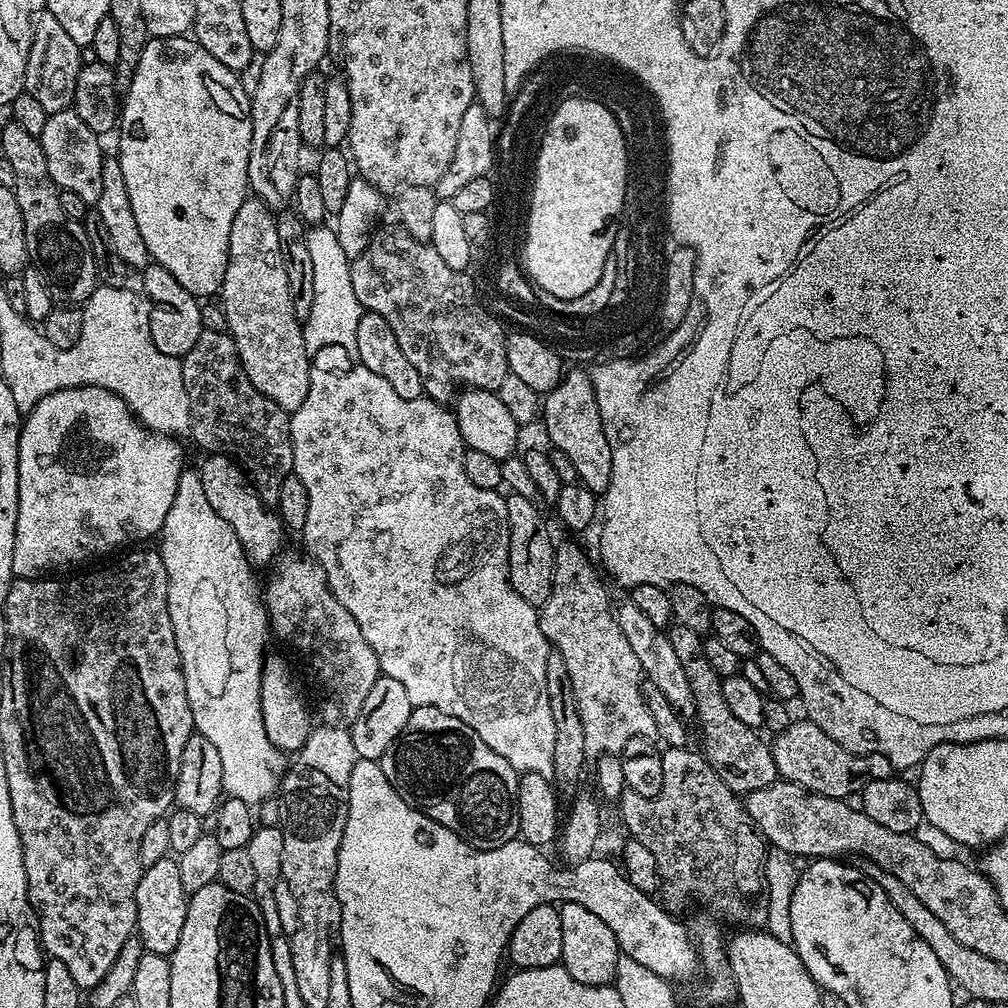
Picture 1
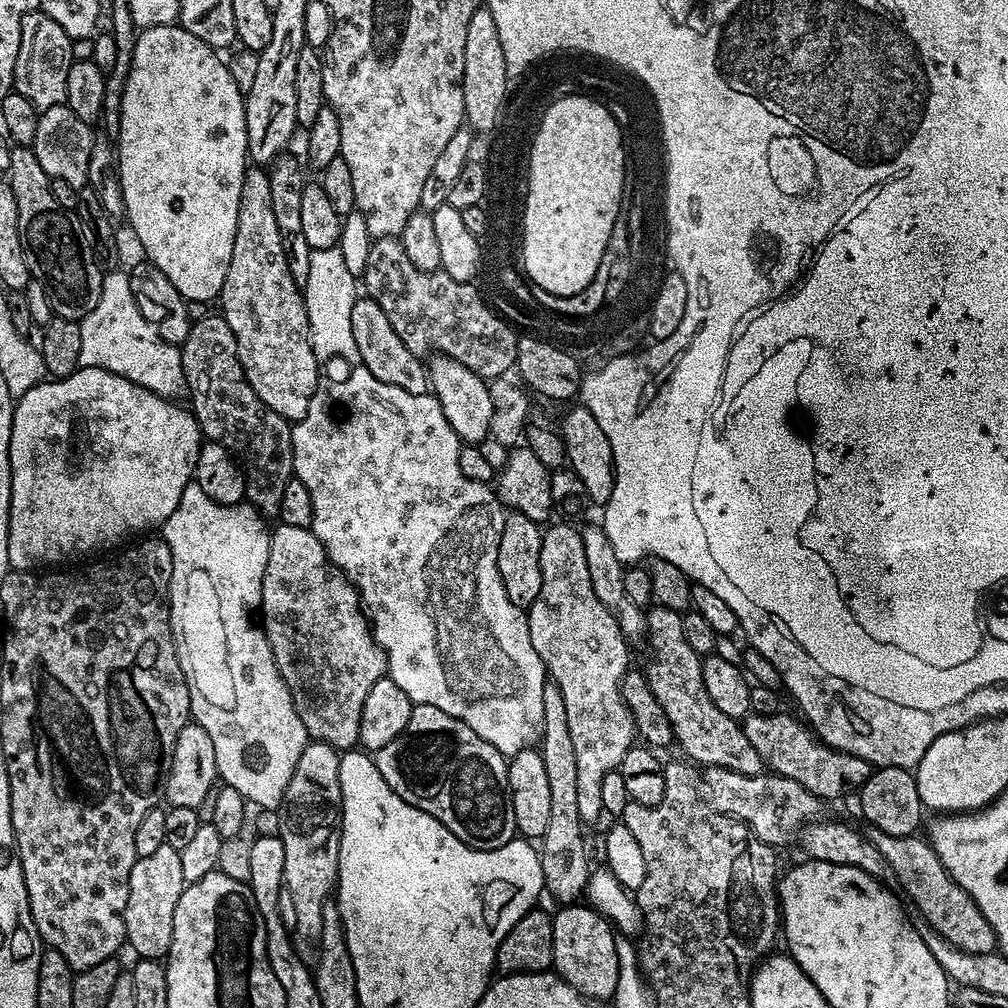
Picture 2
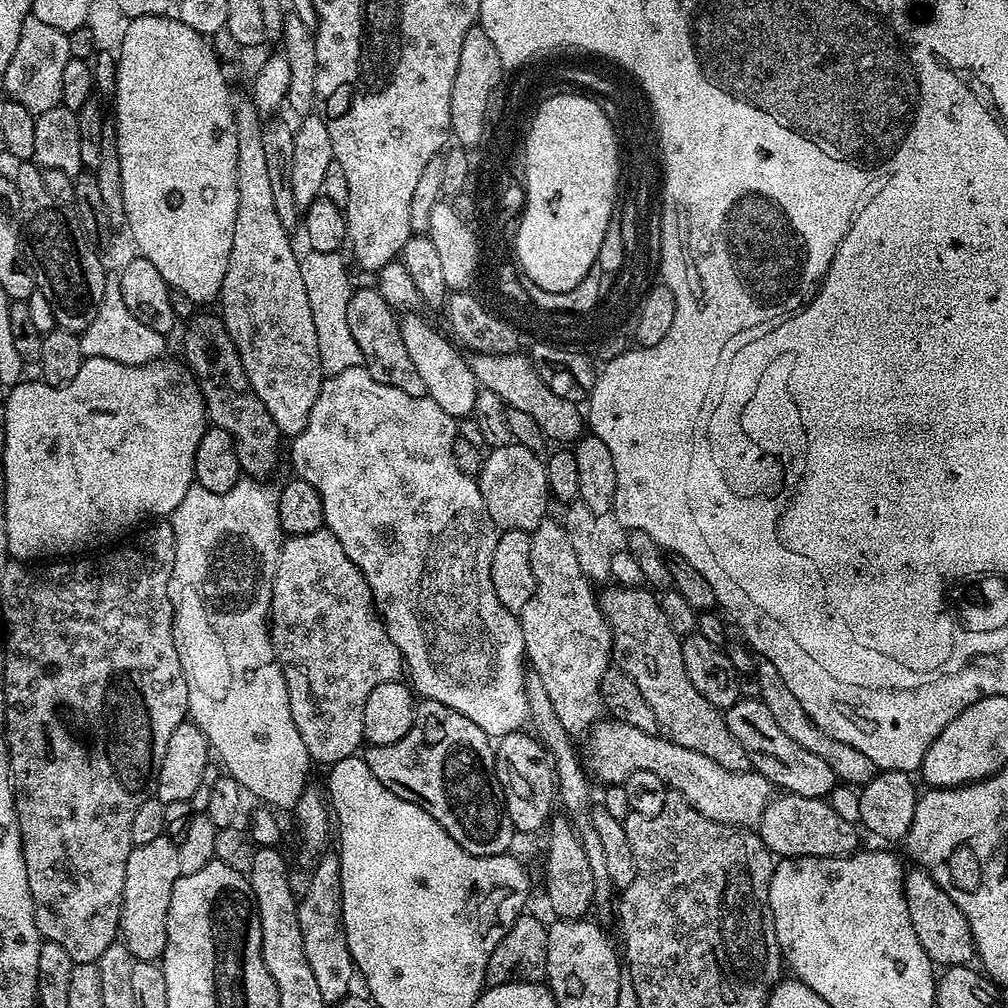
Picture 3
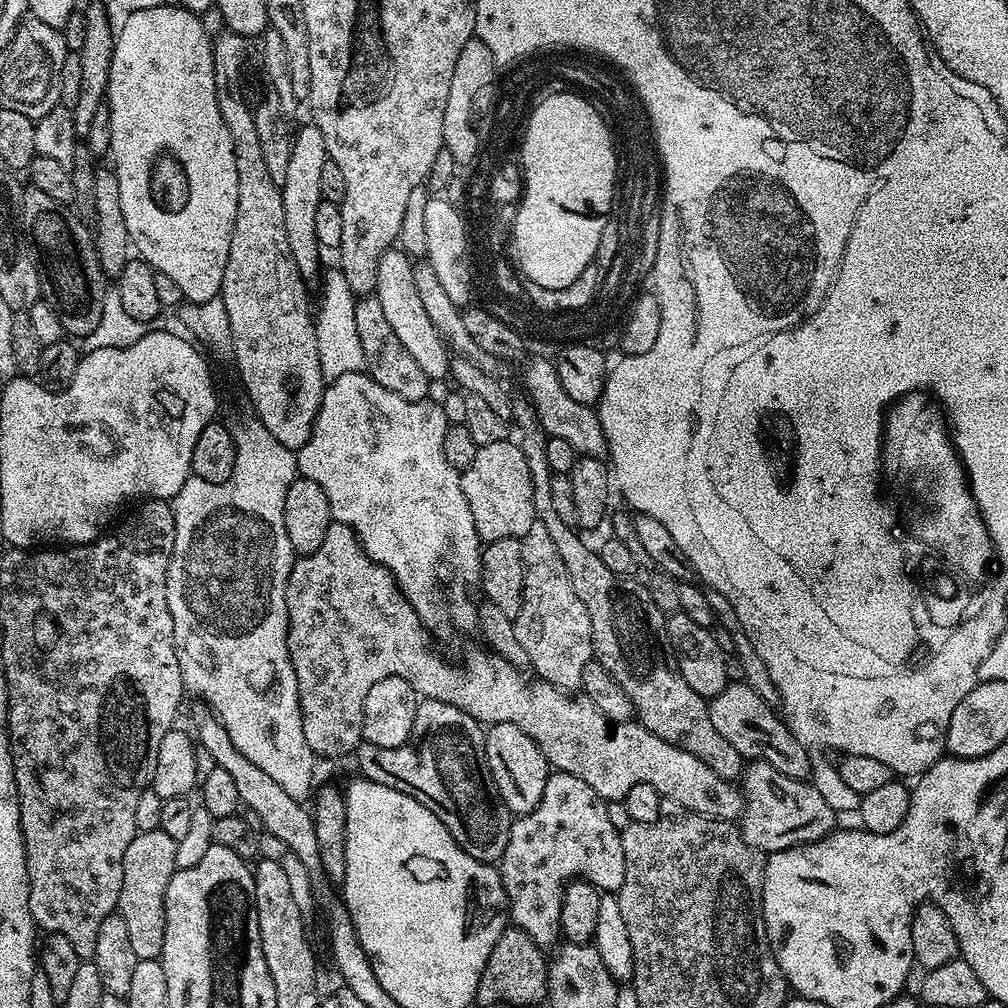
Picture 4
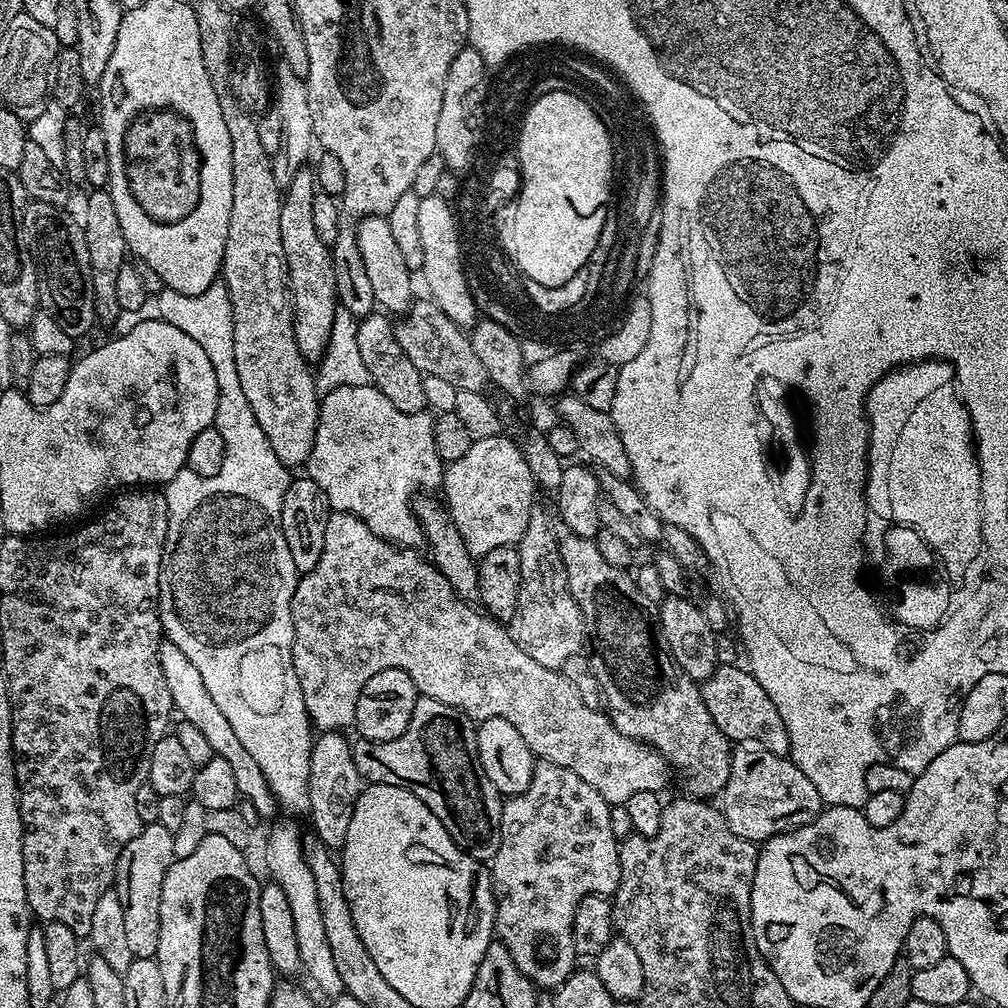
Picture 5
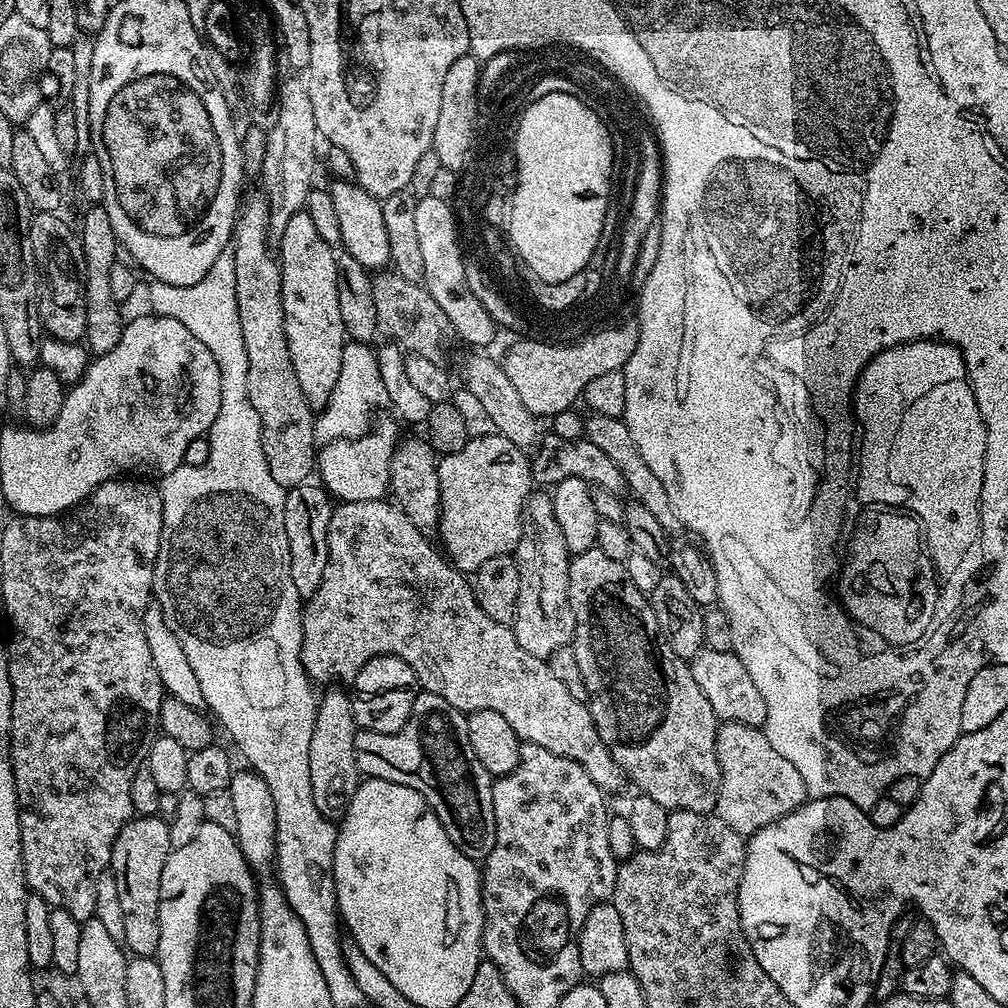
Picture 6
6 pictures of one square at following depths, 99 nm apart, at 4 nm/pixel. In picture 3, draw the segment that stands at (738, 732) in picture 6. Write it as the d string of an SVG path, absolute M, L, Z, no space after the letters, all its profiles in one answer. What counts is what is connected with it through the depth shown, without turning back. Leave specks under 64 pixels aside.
M791 794L777 795L768 801L760 819L758 835L761 842L776 858L852 855L861 847L861 833L855 823L852 825L838 809L831 808L828 803L827 799L802 798Z

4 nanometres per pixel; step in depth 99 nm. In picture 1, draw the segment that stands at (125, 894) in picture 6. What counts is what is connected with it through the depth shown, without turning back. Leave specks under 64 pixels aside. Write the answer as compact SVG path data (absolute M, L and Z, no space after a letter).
M171 855L162 857L154 862L154 866L141 871L136 891L135 935L140 936L144 951L171 957L178 946L178 938L182 938L182 922L186 922L188 898L189 893L182 886L176 860Z

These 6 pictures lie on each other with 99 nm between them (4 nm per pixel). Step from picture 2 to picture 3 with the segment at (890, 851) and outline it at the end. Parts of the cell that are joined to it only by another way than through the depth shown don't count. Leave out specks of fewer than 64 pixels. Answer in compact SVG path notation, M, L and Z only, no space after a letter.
M912 866L904 874L904 897L910 910L910 926L914 926L914 935L922 945L922 950L932 959L933 965L951 966L954 964L971 965L976 956L974 934L966 914L954 906L954 898L934 882L934 878L925 868Z

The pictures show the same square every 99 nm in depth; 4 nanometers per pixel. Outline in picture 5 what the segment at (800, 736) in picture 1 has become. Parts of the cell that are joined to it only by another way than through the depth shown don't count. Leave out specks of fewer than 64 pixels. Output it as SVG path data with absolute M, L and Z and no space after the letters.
M721 663L714 674L700 684L700 697L706 702L706 710L710 710L710 718L714 718L714 726L718 726L728 741L761 744L779 756L789 755L786 726L778 714L778 706L770 702L770 694L758 686L758 678L754 678L747 667Z

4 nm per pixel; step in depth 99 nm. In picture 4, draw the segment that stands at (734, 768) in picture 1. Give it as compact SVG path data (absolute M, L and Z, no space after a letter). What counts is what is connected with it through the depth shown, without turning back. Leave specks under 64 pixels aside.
M529 422L521 426L518 443L530 466L536 519L539 524L546 526L554 546L558 546L558 558L562 558L566 566L566 574L574 586L574 594L582 598L582 606L586 606L586 614L590 614L594 659L608 671L614 682L618 682L618 686L622 686L622 690L626 690L626 698L630 698L635 719L643 728L650 730L650 734L658 734L658 738L694 754L694 758L706 762L706 766L710 766L710 770L714 770L714 774L718 774L722 779L735 781L744 771L745 757L740 756L738 750L734 750L734 746L730 746L730 742L726 742L726 738L718 734L718 730L714 730L714 722L710 722L708 713L708 700L690 690L686 678L682 678L682 674L676 671L669 645L666 643L665 613L660 612L658 606L654 606L654 598L650 598L647 587L641 581L639 584L632 576L615 576L602 563L599 551L595 547L587 548L583 538L579 536L581 533L573 525L562 522L562 518L558 518L558 513L554 511L554 498L550 494L550 482L554 473L550 470L550 462L546 462L548 437L542 425Z

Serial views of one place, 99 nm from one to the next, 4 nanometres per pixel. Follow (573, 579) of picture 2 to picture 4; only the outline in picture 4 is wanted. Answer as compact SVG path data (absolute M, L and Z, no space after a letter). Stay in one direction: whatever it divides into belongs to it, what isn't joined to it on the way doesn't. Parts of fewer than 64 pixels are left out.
M538 522L532 524L520 545L524 563L524 601L512 622L514 634L518 634L518 643L532 663L531 671L536 672L539 679L556 688L579 689L582 670L594 656L590 614L586 614L582 598L574 594L566 566L562 558L558 558L558 546L554 546L546 526Z

